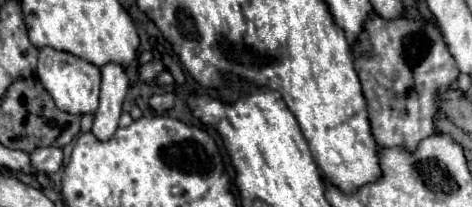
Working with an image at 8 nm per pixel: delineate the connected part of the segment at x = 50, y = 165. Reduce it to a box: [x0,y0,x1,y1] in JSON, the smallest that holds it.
[30,147,62,173]

